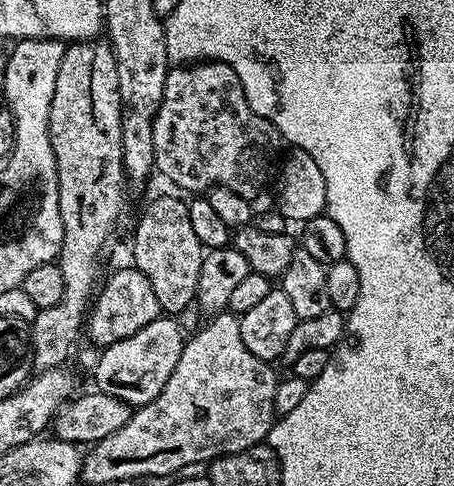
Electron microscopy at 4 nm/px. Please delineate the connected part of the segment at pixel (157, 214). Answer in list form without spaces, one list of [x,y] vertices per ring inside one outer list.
[[[157,197],[141,213],[133,233],[132,264],[147,275],[147,283],[155,290],[162,314],[178,315],[194,304],[199,287],[199,267],[203,246],[191,228],[189,206],[177,197]]]

